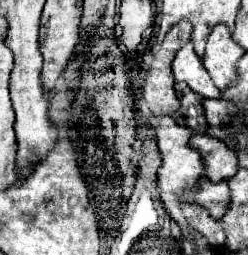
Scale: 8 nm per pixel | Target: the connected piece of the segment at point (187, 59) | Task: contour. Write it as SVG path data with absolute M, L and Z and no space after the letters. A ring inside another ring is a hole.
M187 42L173 60L173 74L177 82L187 82L193 92L197 92L203 98L215 98L219 96L219 88L213 84L209 72L201 64L201 58L195 54L193 44Z

